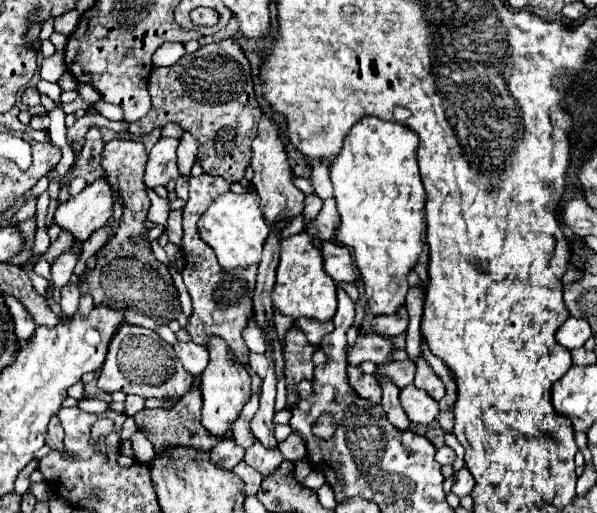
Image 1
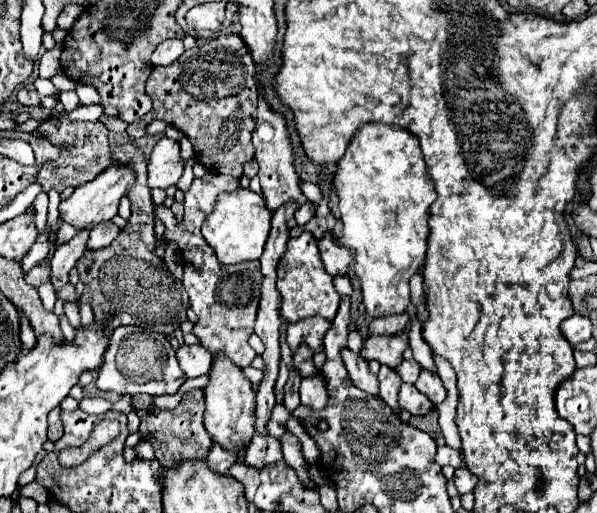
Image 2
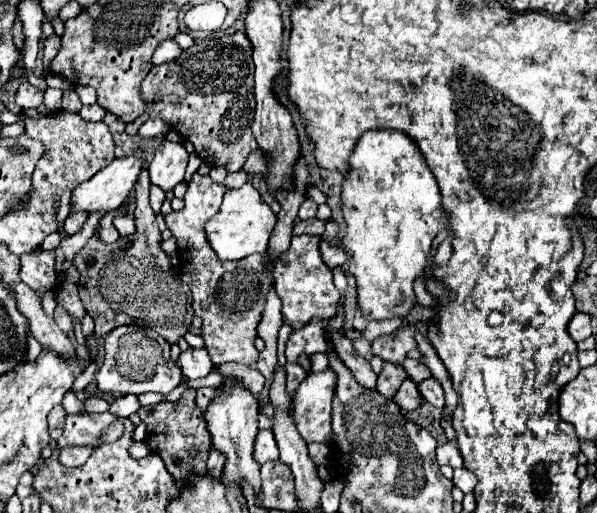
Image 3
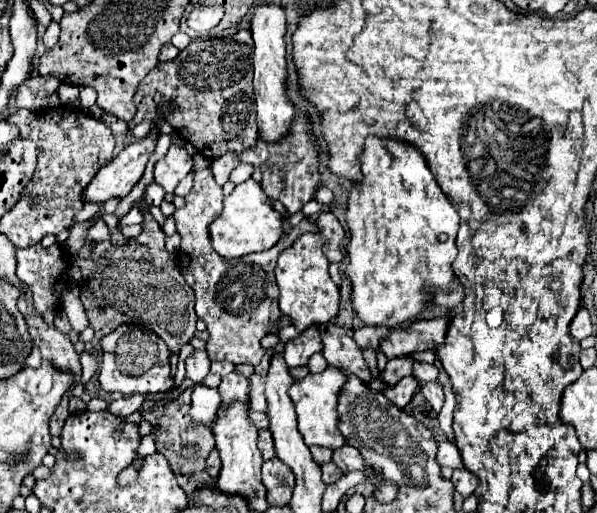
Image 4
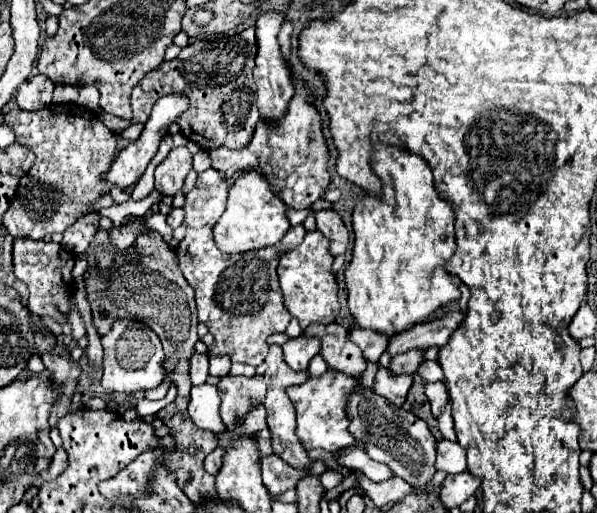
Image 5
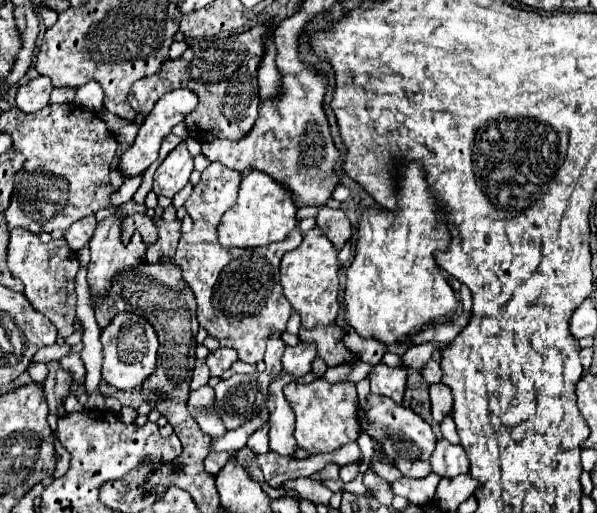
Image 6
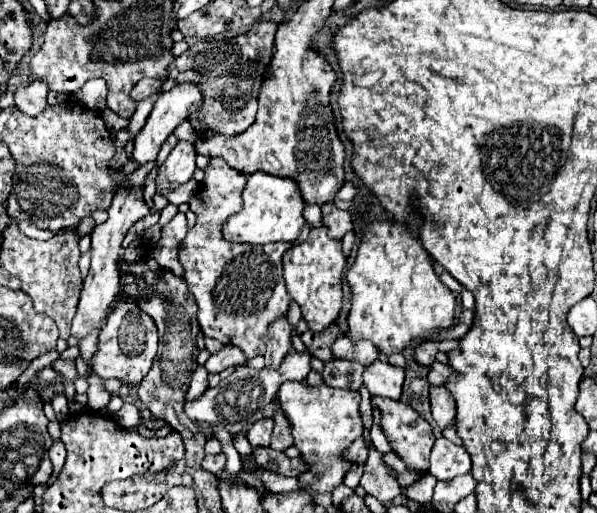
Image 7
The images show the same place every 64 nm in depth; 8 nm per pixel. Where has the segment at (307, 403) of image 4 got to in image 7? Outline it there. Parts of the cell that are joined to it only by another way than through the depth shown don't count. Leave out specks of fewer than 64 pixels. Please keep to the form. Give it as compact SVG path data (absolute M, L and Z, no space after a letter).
M288 382L278 388L278 400L290 418L294 446L300 448L304 460L312 466L312 470L300 474L298 480L312 492L332 492L344 482L344 472L350 468L350 462L344 462L340 454L362 434L362 420L358 414L360 394L326 384L306 386L304 382Z

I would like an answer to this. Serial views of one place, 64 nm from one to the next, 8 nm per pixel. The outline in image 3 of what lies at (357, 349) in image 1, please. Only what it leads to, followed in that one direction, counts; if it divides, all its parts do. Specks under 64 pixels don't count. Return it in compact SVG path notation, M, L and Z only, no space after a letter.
M412 324L408 328L400 328L392 336L378 336L372 342L372 354L378 356L378 358L382 358L384 362L402 364L404 356L410 350L416 348L414 332L416 332L416 324Z

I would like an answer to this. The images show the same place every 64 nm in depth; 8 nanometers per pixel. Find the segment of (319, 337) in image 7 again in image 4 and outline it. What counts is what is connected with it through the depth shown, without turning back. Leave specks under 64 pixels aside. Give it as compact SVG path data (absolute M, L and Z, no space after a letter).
M326 324L320 326L320 334L324 342L322 354L328 360L328 364L352 372L364 384L370 384L374 380L368 364L364 362L360 346L346 334L346 330L342 330L336 324Z

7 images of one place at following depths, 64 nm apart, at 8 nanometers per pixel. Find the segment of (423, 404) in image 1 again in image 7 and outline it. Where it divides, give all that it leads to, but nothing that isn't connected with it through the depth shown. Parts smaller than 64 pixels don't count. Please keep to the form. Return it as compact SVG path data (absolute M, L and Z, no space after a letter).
M376 360L374 364L366 366L364 386L370 390L372 396L400 400L402 382L404 382L404 368L390 366L388 362L382 360Z

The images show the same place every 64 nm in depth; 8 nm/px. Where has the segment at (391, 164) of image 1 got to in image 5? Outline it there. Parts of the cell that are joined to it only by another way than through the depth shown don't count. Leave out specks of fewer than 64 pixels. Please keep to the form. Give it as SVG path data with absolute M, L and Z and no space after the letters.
M372 136L372 172L382 182L382 194L366 194L362 200L356 200L352 210L352 228L354 228L354 250L352 260L344 272L348 286L348 306L360 328L370 328L386 336L404 332L414 324L424 322L432 312L438 312L450 300L460 296L458 284L444 270L446 260L456 252L454 240L454 212L452 206L440 198L434 188L432 170L424 158L396 146L386 146Z

